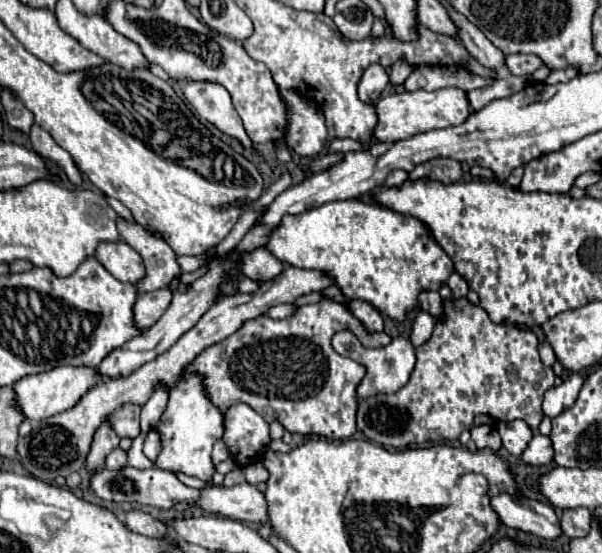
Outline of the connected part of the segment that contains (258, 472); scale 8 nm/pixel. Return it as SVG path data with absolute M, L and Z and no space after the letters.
M256 460L256 462L252 462L252 464L246 464L246 466L242 468L242 472L244 472L246 482L252 484L252 486L268 480L268 472L266 472L266 468L262 466L260 460Z

